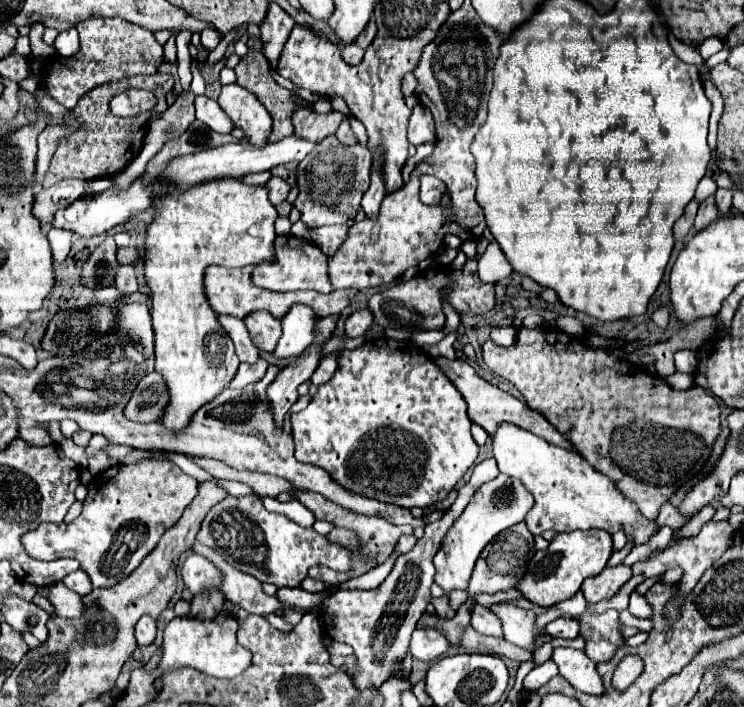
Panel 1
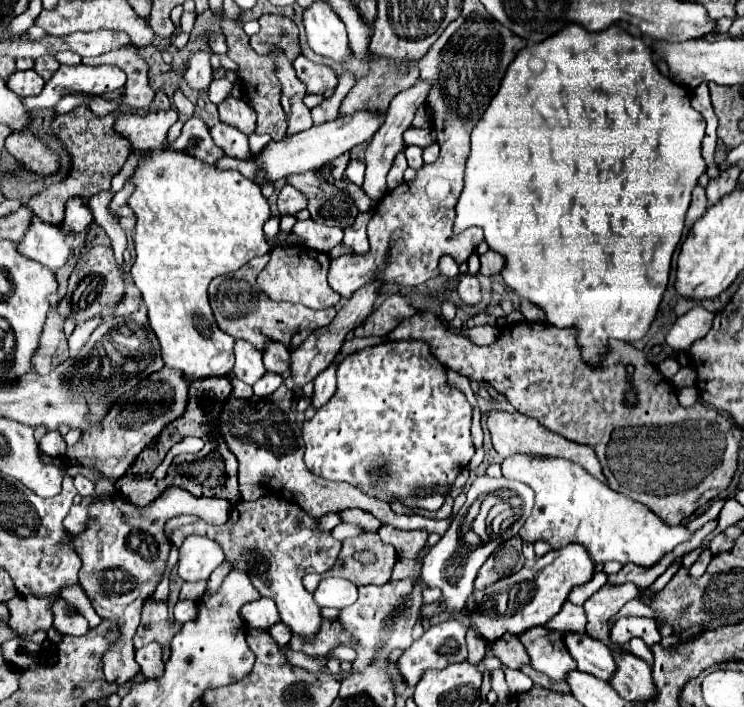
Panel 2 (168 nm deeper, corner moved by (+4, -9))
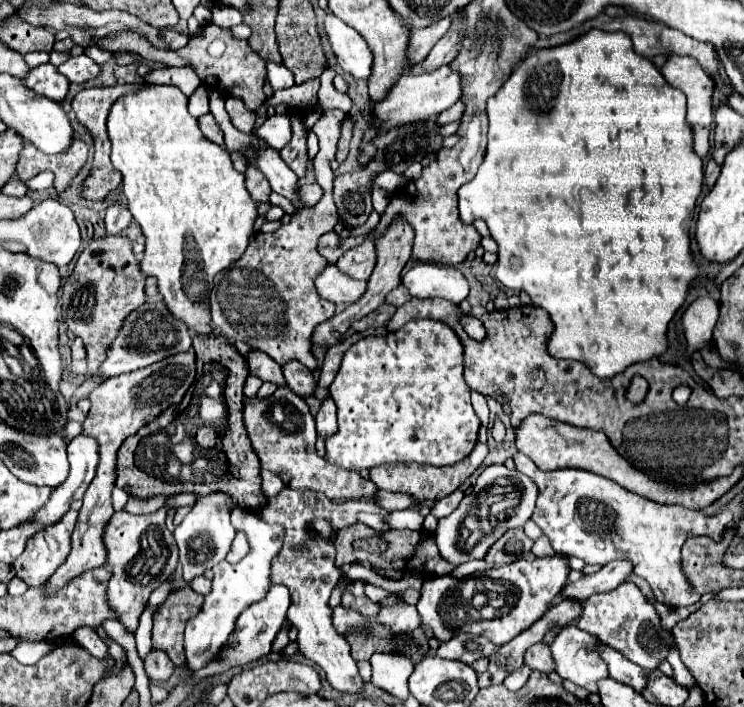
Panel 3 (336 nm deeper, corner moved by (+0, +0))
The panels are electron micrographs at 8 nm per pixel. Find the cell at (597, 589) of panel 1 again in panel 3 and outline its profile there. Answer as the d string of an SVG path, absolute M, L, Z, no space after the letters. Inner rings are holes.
M622 583L614 591L598 593L586 599L578 627L596 635L602 643L614 647L644 671L656 671L658 665L666 659L670 647L676 647L672 631L662 629L658 611L648 603L644 593L634 583Z

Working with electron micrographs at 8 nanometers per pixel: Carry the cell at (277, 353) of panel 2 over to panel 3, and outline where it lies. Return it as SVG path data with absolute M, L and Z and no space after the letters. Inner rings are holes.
M286 363L282 367L282 371L284 371L284 377L288 381L288 387L294 393L298 393L298 397L314 395L318 383L316 383L316 379L314 379L310 369L306 369L302 363Z

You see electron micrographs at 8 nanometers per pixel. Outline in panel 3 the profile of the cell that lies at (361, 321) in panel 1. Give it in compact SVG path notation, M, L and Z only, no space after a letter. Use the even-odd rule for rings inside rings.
M328 397L322 401L322 407L316 415L316 431L318 435L324 439L326 435L334 435L334 431L338 431L338 419L336 419L336 405L334 401Z

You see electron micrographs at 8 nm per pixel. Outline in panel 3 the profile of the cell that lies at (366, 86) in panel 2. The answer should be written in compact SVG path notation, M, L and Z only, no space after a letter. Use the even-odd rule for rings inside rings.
M446 17L446 19L440 19L438 23L432 23L430 27L426 29L420 29L420 31L412 31L410 35L410 59L414 63L420 63L420 59L426 59L426 55L430 53L430 49L442 39L442 35L448 31L452 23L452 17Z

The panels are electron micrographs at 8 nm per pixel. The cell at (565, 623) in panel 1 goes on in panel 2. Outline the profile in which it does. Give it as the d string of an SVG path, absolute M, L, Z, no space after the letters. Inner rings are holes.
M566 632L562 638L566 650L578 664L578 670L594 674L602 680L608 680L614 674L616 664L612 658L612 650L606 644L602 644L602 640L594 640L592 636L586 636L586 632L582 634Z

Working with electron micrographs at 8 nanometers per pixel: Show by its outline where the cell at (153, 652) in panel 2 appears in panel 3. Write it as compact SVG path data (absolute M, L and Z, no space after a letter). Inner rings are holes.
M156 649L146 657L144 667L146 667L148 677L154 681L168 681L170 675L174 673L174 663L170 663L168 655L164 655L162 651L156 651Z

